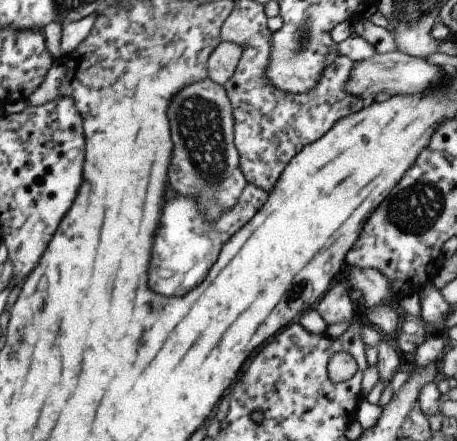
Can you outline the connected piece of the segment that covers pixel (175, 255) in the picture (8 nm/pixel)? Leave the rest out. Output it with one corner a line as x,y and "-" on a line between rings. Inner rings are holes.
247,183
242,195
238,197
236,205
224,211
216,221
208,221
196,207
198,201
194,197
178,195
162,207
160,229
154,239
154,255
150,263
150,285
156,293
164,297
172,295
186,295
196,285
200,285
210,267
216,263
222,245
240,229
244,227
254,213
266,203
268,193
252,183

